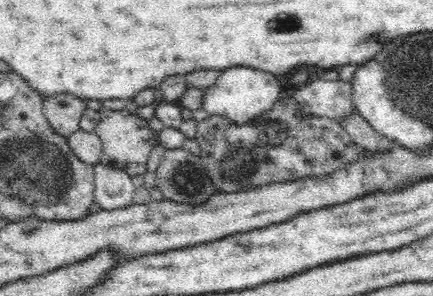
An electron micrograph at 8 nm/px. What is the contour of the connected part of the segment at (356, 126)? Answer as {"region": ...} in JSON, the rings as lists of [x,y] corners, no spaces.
{"region":[[[358,112],[348,114],[346,118],[340,120],[340,124],[346,129],[355,144],[360,144],[367,151],[385,151],[392,148],[394,141],[384,135],[377,133],[369,122],[362,118]]]}

